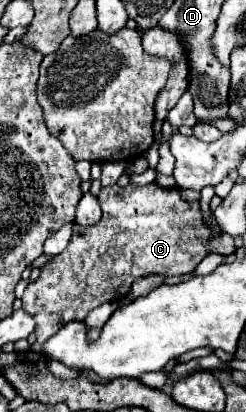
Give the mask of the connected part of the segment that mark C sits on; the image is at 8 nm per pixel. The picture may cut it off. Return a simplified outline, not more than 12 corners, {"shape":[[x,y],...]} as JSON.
{"shape":[[102,187],[22,295],[48,337],[146,275],[186,275],[214,233],[182,189]]}

